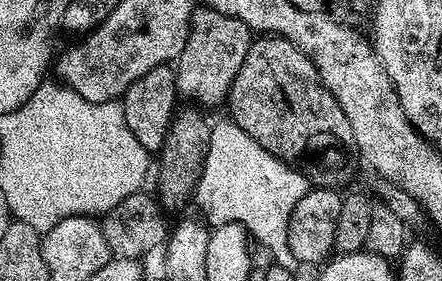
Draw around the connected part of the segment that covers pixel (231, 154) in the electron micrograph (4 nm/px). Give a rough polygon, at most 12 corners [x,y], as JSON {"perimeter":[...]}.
{"perimeter":[[236,122],[212,126],[194,202],[289,257],[308,179]]}

